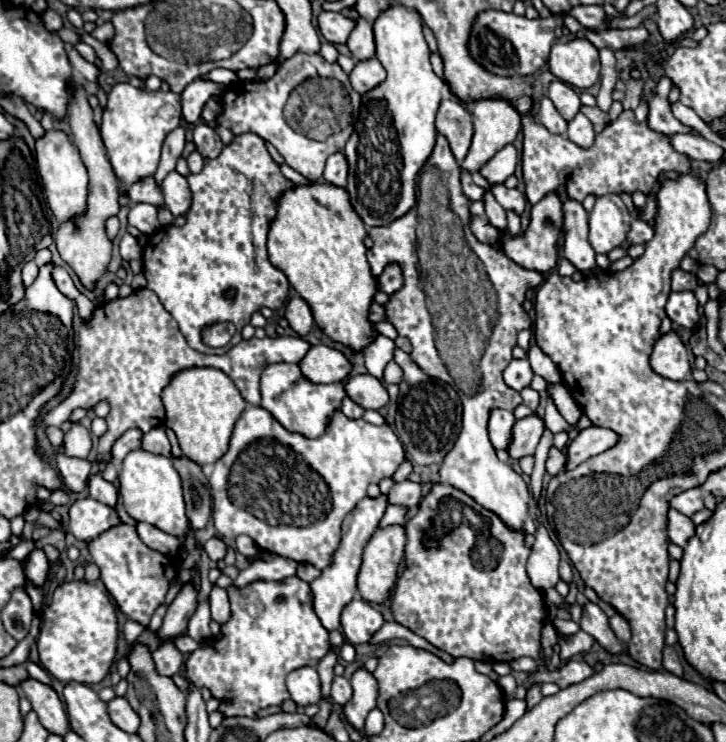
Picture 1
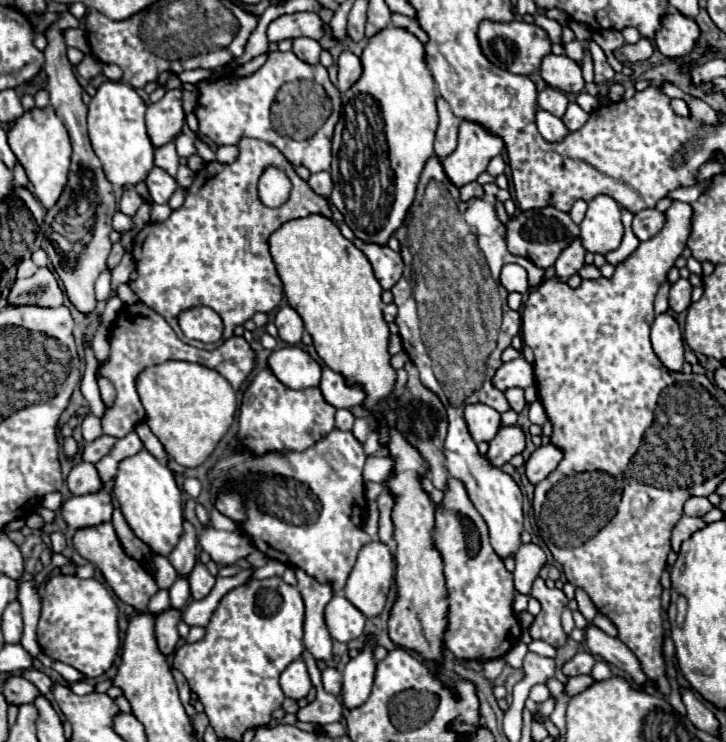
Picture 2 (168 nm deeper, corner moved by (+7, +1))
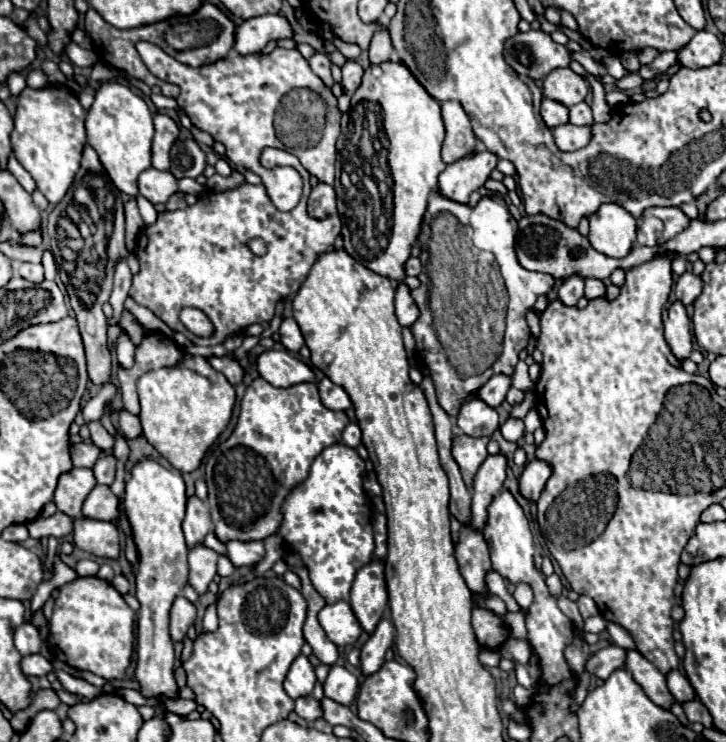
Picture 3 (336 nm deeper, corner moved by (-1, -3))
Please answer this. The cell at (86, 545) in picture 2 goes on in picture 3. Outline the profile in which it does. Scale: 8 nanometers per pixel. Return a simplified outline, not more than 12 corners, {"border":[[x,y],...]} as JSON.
{"border":[[76,519],[74,545],[96,557],[120,557],[114,523]]}

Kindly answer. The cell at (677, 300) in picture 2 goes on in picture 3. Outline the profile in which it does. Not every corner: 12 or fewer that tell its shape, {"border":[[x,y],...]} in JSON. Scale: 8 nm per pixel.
{"border":[[678,277],[674,295],[684,307],[702,293],[702,279]]}

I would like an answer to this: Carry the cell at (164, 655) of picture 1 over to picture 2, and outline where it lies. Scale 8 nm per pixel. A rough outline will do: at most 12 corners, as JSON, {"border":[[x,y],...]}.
{"border":[[174,607],[156,615],[156,639],[164,655],[180,641],[176,625],[182,611]]}

